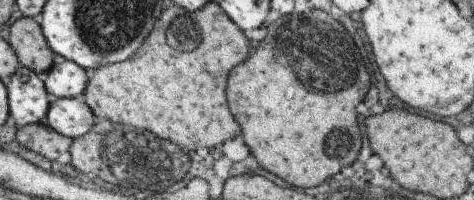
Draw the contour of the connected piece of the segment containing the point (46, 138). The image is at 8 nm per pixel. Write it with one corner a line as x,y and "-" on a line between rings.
47,123
20,126
16,131
16,138
23,147
29,148
51,161
59,159
59,155
67,153
73,140
57,133

